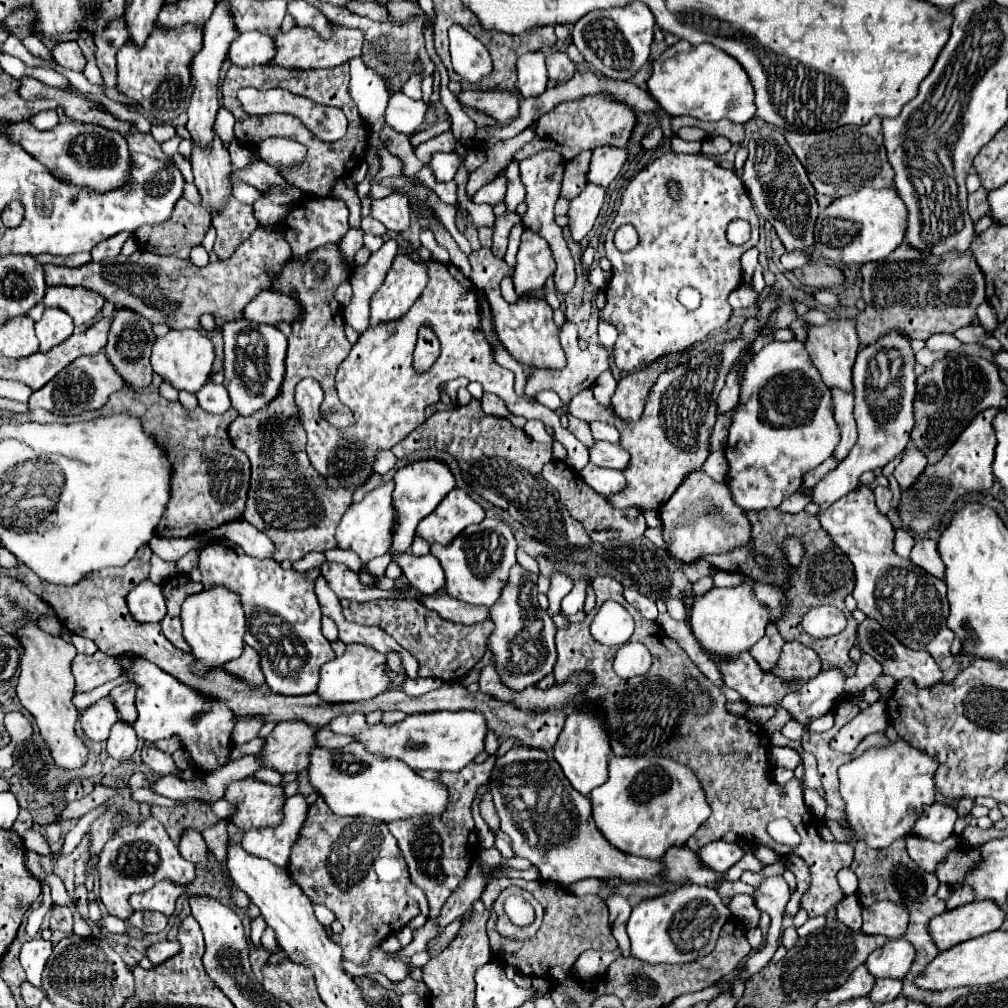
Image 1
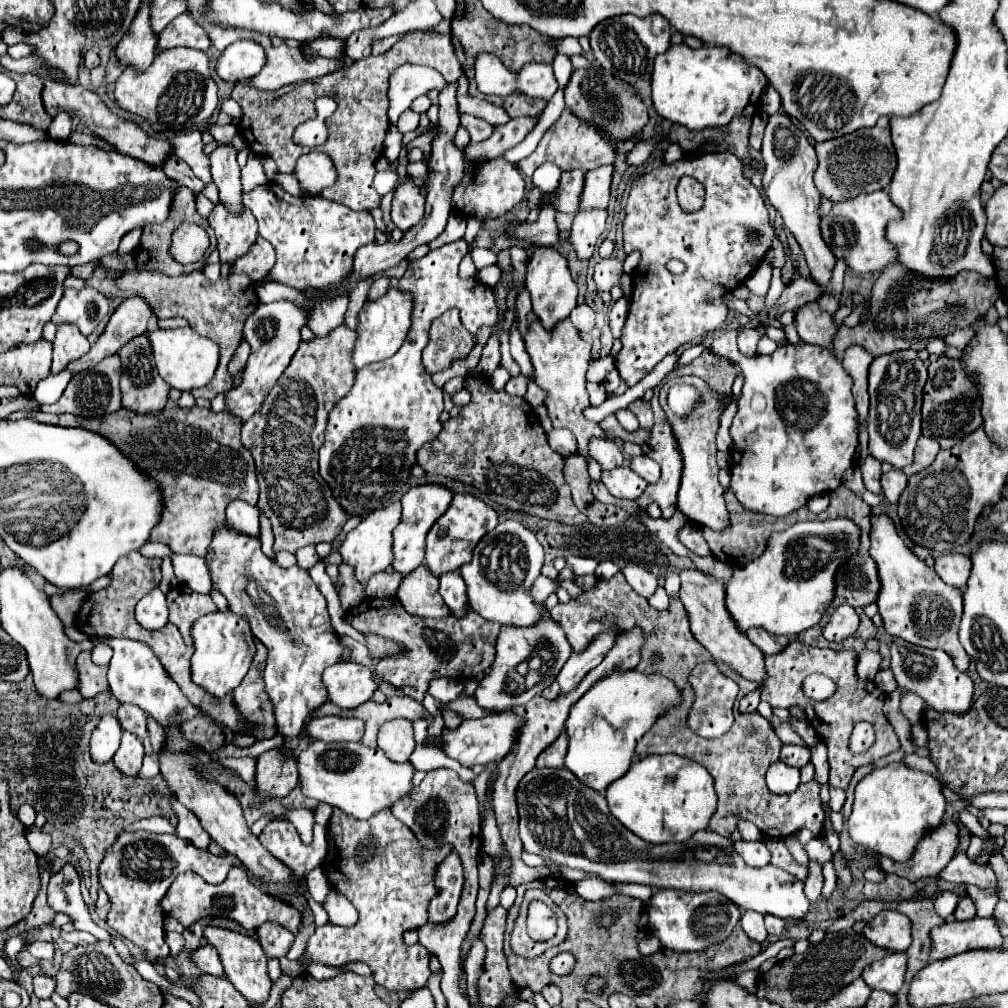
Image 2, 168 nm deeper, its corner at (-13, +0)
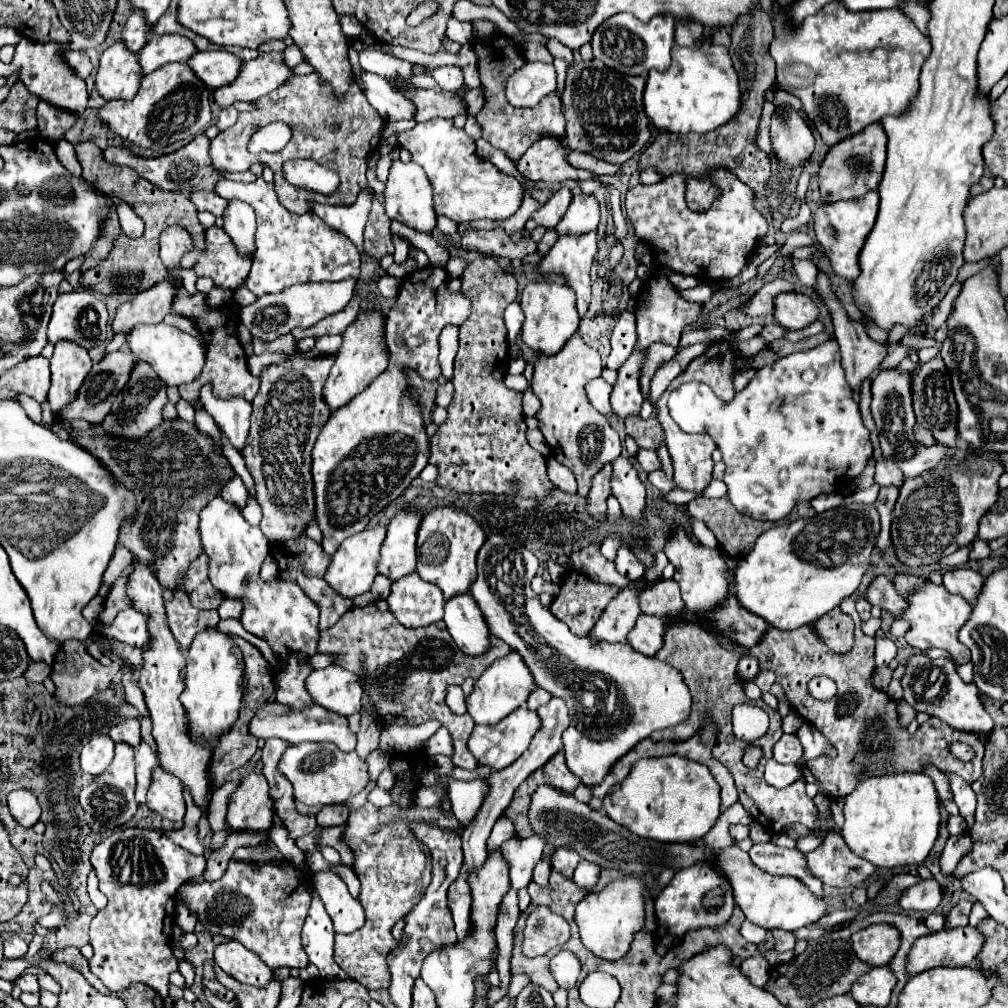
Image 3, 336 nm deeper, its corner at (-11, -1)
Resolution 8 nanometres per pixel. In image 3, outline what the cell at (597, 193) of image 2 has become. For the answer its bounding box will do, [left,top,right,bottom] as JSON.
[554,194,600,236]

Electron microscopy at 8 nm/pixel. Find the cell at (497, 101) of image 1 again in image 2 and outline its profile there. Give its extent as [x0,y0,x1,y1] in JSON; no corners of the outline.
[458,75,510,125]

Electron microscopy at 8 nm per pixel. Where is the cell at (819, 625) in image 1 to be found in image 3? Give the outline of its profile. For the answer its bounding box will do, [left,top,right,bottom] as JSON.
[750,598,984,798]

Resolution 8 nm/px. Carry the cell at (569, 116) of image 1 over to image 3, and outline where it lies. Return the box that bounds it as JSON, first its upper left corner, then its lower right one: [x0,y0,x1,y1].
[514,140,592,182]

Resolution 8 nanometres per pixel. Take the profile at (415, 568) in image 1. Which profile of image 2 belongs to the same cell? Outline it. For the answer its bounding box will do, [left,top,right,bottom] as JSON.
[438,571,468,611]

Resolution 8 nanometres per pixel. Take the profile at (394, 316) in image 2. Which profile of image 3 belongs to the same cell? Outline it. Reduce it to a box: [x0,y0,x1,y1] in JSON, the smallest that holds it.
[322,308,388,412]

